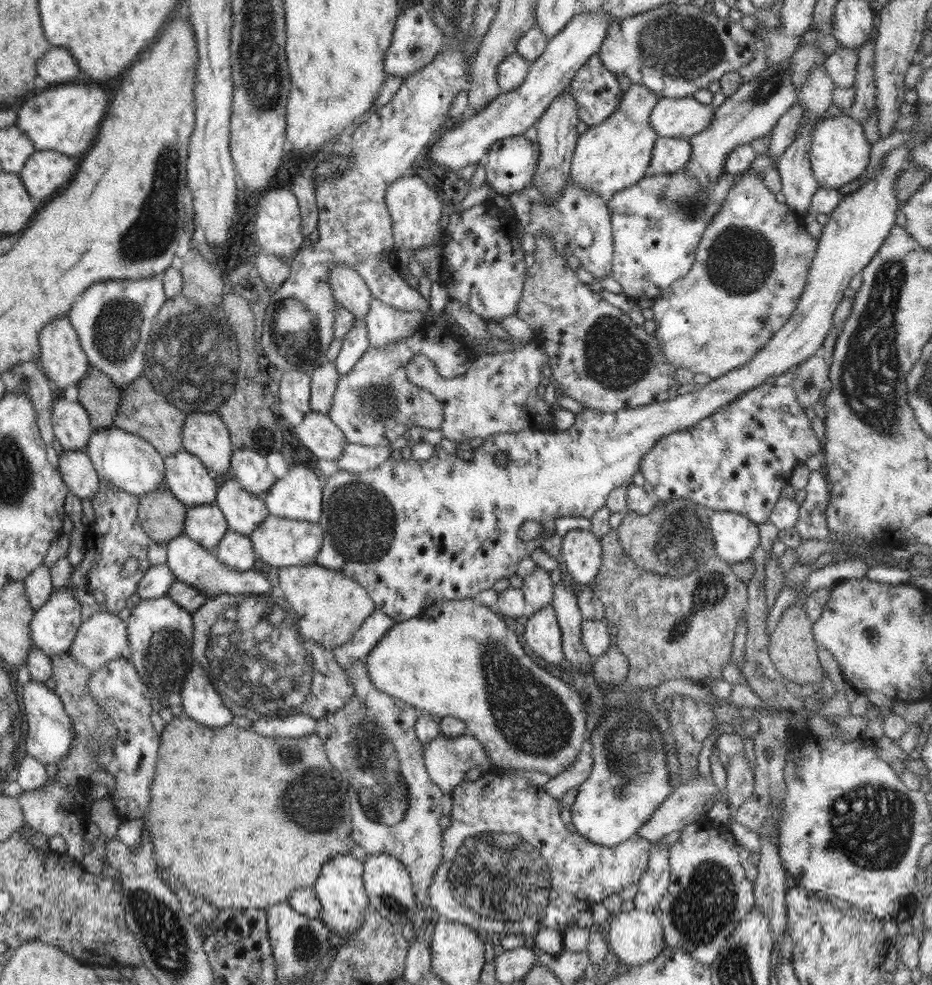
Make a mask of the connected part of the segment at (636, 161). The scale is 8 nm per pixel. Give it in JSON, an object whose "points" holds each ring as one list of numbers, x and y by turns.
{"points":[[632,83,623,92,616,111,601,124,588,128,576,140,570,176,574,185,589,188,608,201,624,188,637,184,649,174,658,133,650,125,650,114,659,96,641,84]]}

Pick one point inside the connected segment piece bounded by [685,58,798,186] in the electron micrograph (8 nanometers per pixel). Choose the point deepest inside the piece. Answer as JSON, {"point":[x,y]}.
{"point":[754,109]}

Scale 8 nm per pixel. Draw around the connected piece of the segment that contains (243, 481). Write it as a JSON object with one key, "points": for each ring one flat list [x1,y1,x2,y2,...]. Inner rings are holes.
{"points":[[248,448,234,449,229,470,236,476,237,483,254,495,264,495,277,481,275,474,269,469,268,458]]}

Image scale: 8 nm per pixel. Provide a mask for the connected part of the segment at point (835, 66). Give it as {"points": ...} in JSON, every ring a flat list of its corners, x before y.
{"points":[[839,46,836,52,826,58,823,62,825,71,836,87,850,88,853,86,858,59,857,49,845,46]]}

